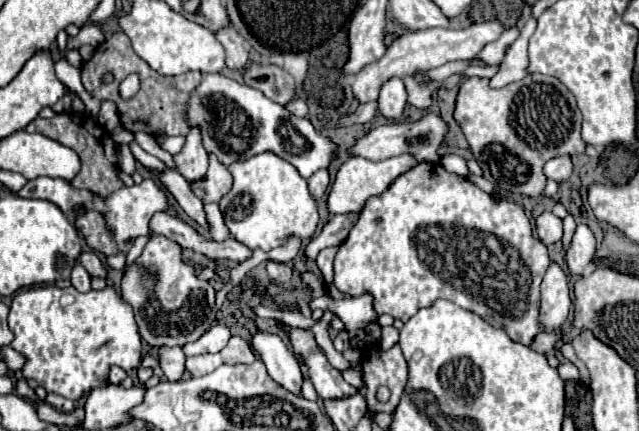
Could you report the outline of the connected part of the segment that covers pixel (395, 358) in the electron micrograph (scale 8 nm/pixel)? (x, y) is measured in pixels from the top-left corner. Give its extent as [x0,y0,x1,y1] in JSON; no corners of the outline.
[363,345,407,415]

